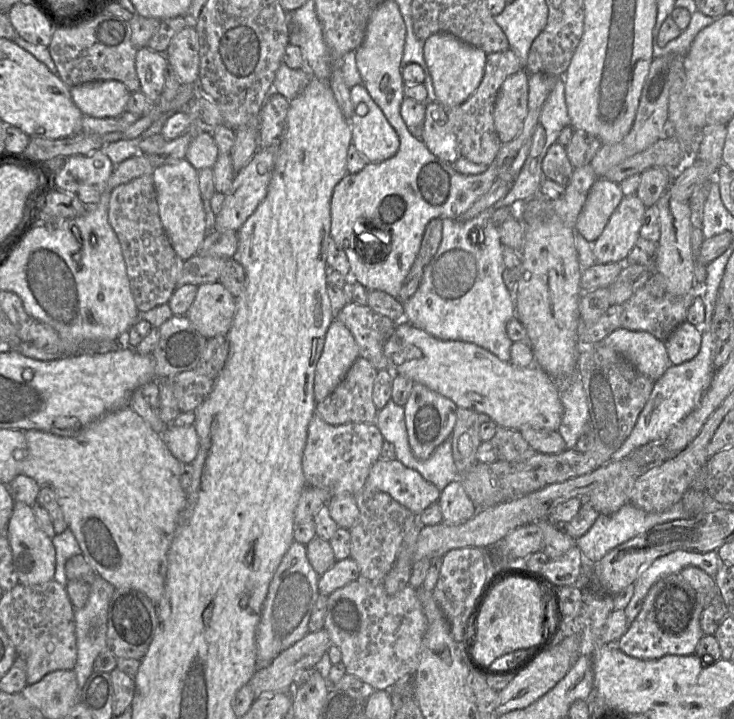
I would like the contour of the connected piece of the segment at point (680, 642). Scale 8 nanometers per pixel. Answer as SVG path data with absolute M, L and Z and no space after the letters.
M680 573L657 580L649 589L640 612L617 642L619 649L639 659L695 653L699 640L704 636L700 626L704 608L698 603L696 594L697 591Z

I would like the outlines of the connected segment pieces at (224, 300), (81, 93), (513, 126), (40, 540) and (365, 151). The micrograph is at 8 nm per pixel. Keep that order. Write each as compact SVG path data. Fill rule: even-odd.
M218 281L198 286L186 316L205 337L226 335L236 311L235 297Z
M104 80L73 86L70 94L84 116L118 118L126 111L131 93L117 80Z
M522 69L508 76L498 91L493 117L502 143L513 140L523 128L528 114L529 75Z
M21 501L14 502L13 513L7 525L7 536L20 583L36 585L54 579L56 550L52 539L39 526L31 505Z
M363 84L350 88L353 105L353 115L349 118L351 127L351 142L367 162L382 162L394 156L400 146L400 140L395 129L389 123L380 107L374 102ZM359 103L364 103L368 111L365 115L357 115L354 110Z

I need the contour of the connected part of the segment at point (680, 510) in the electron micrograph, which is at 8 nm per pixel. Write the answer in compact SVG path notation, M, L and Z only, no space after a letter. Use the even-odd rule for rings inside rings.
M681 499L662 512L647 512L628 502L612 514L600 514L589 530L576 539L576 545L587 562L597 562L616 546L646 532L655 525L687 518L690 518L690 514L685 510Z

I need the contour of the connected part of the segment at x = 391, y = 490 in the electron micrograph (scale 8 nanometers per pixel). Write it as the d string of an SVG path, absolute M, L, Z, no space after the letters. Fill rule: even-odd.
M379 458L372 465L364 486L387 493L416 516L437 503L441 494L419 472L406 467L397 459Z

